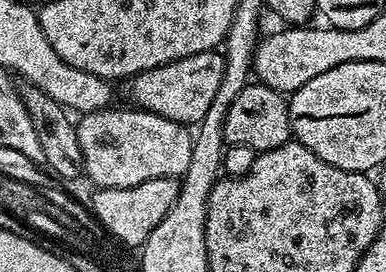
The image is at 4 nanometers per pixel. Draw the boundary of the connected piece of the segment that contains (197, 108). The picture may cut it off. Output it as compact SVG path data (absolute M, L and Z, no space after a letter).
M199 52L198 55L186 56L182 60L151 68L150 71L129 78L128 93L132 99L131 104L139 109L180 124L196 125L205 117L224 74L225 61L221 52Z

